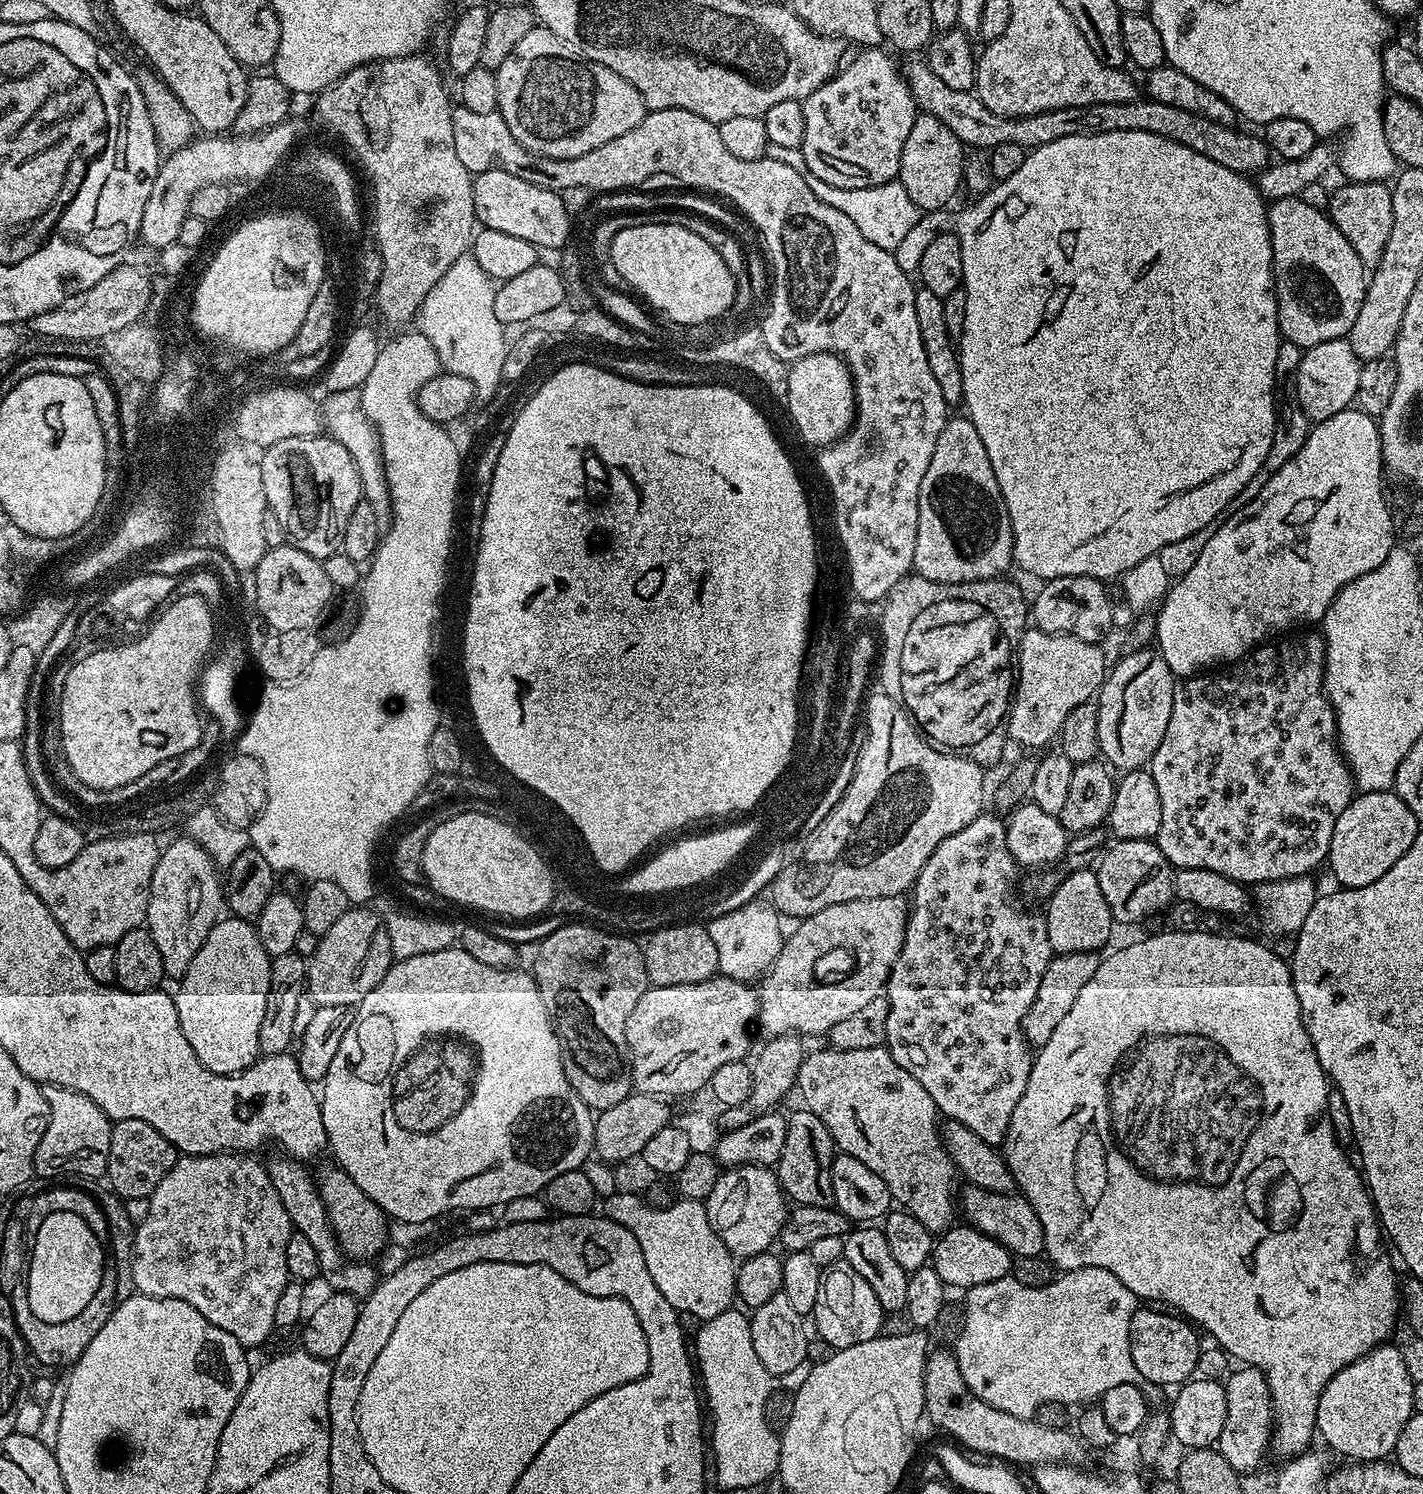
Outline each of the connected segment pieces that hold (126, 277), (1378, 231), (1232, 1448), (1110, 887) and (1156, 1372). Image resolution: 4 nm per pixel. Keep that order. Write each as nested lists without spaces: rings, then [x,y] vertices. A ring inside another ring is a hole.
[[[121,262],[117,268],[110,270],[110,274],[102,278],[102,282],[90,286],[90,290],[82,290],[66,298],[66,302],[38,314],[30,321],[30,328],[51,342],[104,341],[108,334],[113,334],[116,330],[133,327],[133,324],[144,316],[142,314],[151,300],[152,284],[148,281],[147,274],[128,262]]]
[[[1366,181],[1361,184],[1344,182],[1340,189],[1328,200],[1326,215],[1338,226],[1342,238],[1354,246],[1354,254],[1366,266],[1374,266],[1386,250],[1386,238],[1390,238],[1390,226],[1394,226],[1394,202],[1392,189],[1387,183]]]
[[[1240,1366],[1229,1371],[1226,1379],[1223,1381],[1224,1393],[1226,1394],[1226,1423],[1222,1425],[1222,1434],[1218,1441],[1218,1450],[1234,1466],[1234,1470],[1241,1474],[1252,1472],[1264,1460],[1264,1455],[1269,1455],[1272,1442],[1272,1399],[1266,1378],[1262,1370]]]
[[[1116,840],[1113,845],[1101,858],[1100,868],[1097,867],[1095,873],[1102,886],[1102,898],[1106,898],[1106,906],[1110,906],[1110,914],[1117,925],[1136,924],[1173,903],[1174,869],[1156,843],[1152,840]]]
[[[1156,1306],[1137,1307],[1134,1318],[1130,1318],[1130,1354],[1134,1358],[1134,1366],[1138,1366],[1138,1374],[1142,1378],[1161,1386],[1187,1384],[1197,1375],[1196,1363],[1202,1341],[1196,1335],[1198,1335],[1197,1329],[1179,1314],[1161,1310]]]

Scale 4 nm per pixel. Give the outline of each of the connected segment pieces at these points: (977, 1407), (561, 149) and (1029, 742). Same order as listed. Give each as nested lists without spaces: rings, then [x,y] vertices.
[[[932,1350],[927,1354],[924,1411],[927,1419],[932,1419],[948,1435],[945,1437],[967,1450],[981,1452],[1012,1466],[1060,1466],[1065,1462],[1079,1461],[1076,1459],[1080,1456],[1082,1444],[1071,1431],[1068,1433],[1064,1428],[1039,1424],[1036,1418],[1006,1414],[1006,1410],[996,1410],[994,1406],[982,1402],[982,1398],[978,1398],[966,1386],[955,1355],[948,1350],[940,1351],[944,1352]]]
[[[537,26],[510,50],[506,62],[495,69],[498,82],[498,102],[496,111],[510,126],[510,134],[538,156],[548,156],[552,160],[573,160],[590,150],[598,150],[610,138],[618,138],[618,134],[626,134],[626,130],[634,130],[638,122],[646,114],[642,94],[626,78],[614,74],[606,66],[574,51],[562,38],[558,38],[549,28]]]
[[[1029,627],[1022,634],[1014,657],[1018,665],[1018,679],[1008,709],[1007,735],[1017,740],[1025,750],[1040,748],[1051,740],[1053,743],[1060,735],[1062,722],[1066,722],[1066,714],[1099,693],[1106,675],[1102,649],[1100,644],[1082,642],[1082,638]]]

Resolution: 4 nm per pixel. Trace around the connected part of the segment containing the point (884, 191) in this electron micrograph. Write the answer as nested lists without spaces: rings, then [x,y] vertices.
[[[769,144],[767,159],[774,162],[786,162],[786,166],[794,166],[794,170],[798,170],[798,174],[802,174],[806,186],[810,186],[810,190],[814,190],[814,194],[818,194],[818,198],[822,198],[822,202],[834,206],[834,210],[842,210],[842,214],[846,214],[846,218],[850,218],[850,222],[854,222],[854,226],[858,226],[858,230],[865,238],[870,238],[870,242],[874,242],[874,246],[896,250],[896,247],[915,230],[916,223],[922,219],[920,209],[914,206],[914,202],[910,202],[910,194],[906,194],[906,186],[902,186],[899,179],[886,182],[882,186],[839,188],[830,186],[830,182],[822,182],[822,178],[814,178],[814,174],[810,174],[810,166],[806,166],[804,155],[801,154],[799,148]]]

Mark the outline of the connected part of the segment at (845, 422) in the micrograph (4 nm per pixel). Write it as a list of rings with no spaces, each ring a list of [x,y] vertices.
[[[832,352],[810,354],[801,360],[791,361],[788,374],[786,406],[801,438],[815,446],[833,444],[840,439],[856,418],[856,387],[852,381],[852,372],[843,358]]]

